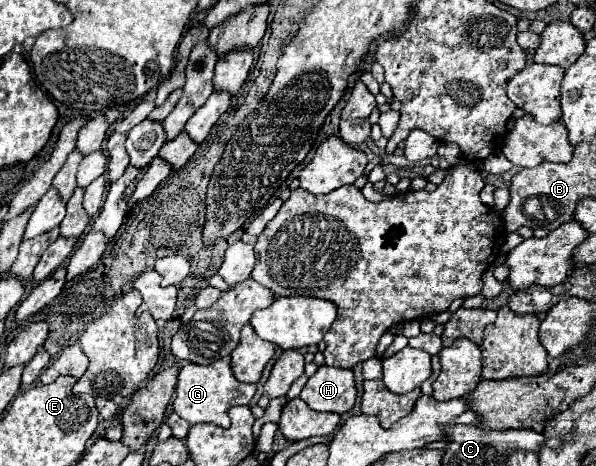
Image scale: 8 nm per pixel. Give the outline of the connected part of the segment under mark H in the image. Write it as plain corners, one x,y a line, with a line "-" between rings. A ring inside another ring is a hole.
321,366
303,386
299,398
315,412
345,414
353,408
357,388
351,370

